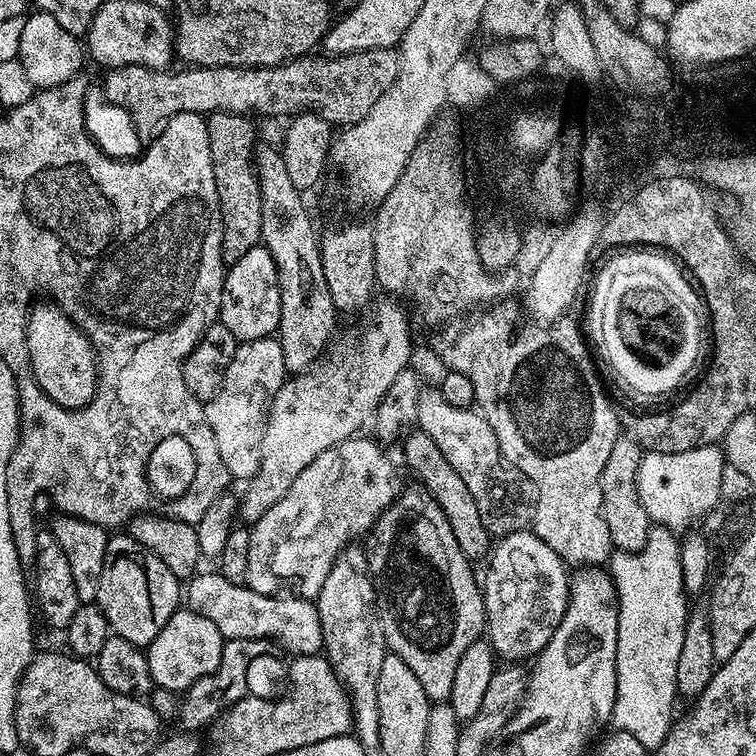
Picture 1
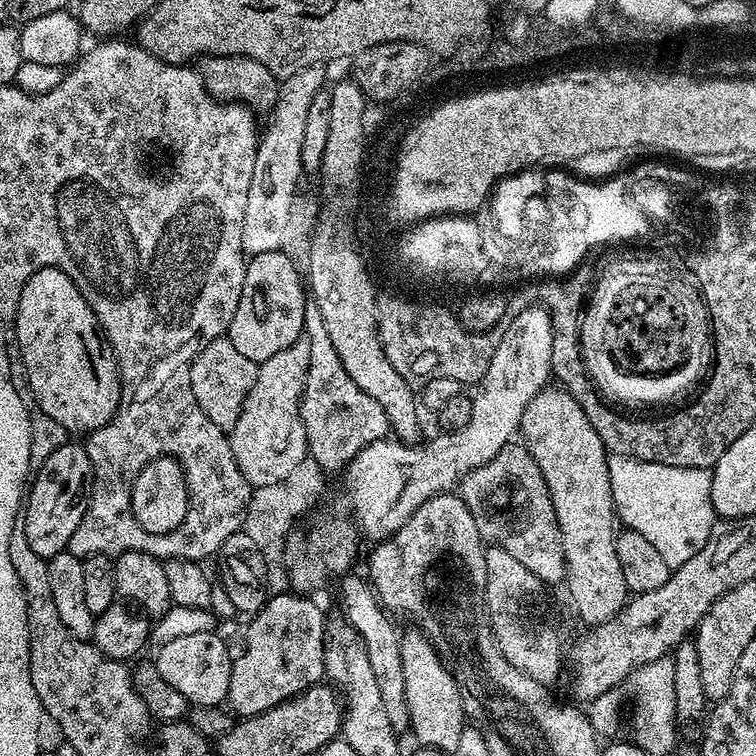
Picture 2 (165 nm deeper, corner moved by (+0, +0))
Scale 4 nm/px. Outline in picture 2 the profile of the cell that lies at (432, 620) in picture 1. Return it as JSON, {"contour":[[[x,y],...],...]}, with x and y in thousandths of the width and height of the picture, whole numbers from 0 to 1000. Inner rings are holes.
{"contour":[[[536,835],[532,849],[532,893],[537,897],[537,934],[544,972],[550,972],[550,984],[562,989],[578,989],[583,997],[606,992],[606,976],[616,960],[611,918],[606,902],[577,864],[577,856],[561,843],[560,836]]]}

